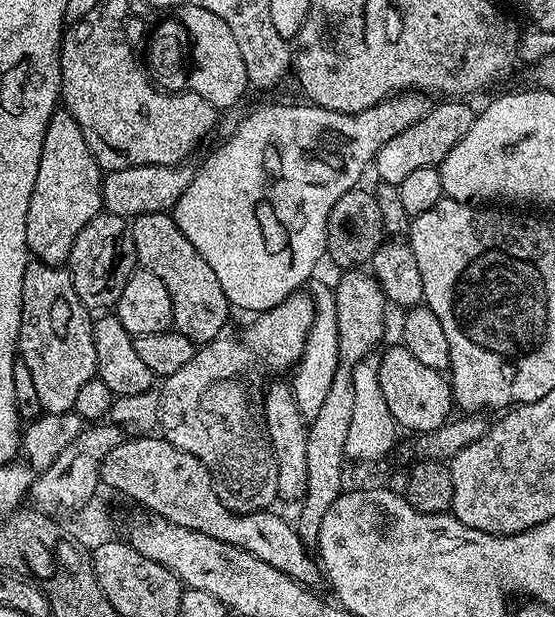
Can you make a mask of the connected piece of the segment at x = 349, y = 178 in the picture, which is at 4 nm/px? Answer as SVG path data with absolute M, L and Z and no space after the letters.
M417 91L395 93L355 115L302 103L266 103L246 116L226 143L220 144L203 161L202 168L195 170L188 189L180 193L180 201L176 201L172 212L180 233L208 261L212 273L220 280L224 297L237 310L239 307L249 313L267 311L311 282L310 274L326 255L326 230L332 205L361 184L358 182L366 167L368 171L380 149L396 133L404 133L404 129L416 125L432 106L431 100Z

